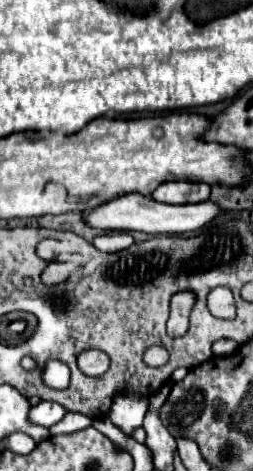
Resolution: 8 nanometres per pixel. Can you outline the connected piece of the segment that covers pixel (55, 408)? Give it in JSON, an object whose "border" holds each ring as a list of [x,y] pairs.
{"border":[[[39,402],[37,406],[33,406],[29,410],[29,422],[35,426],[53,426],[55,422],[59,422],[65,416],[65,408],[57,402]]]}

